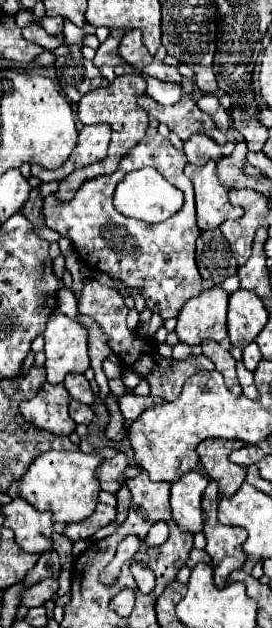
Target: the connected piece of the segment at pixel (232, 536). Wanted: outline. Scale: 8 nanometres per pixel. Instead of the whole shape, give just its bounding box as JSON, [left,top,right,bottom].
[203,489,247,589]

